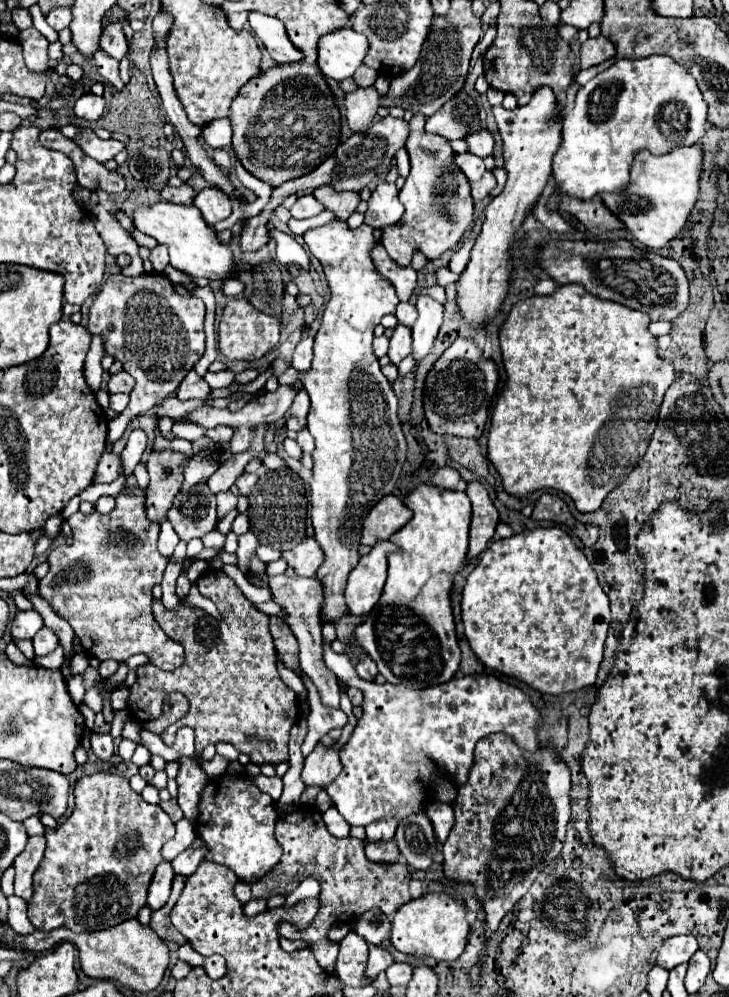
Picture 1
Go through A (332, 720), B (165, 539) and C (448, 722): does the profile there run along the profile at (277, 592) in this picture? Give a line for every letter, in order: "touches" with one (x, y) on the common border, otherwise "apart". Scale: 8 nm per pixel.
A: touches (317, 689)
B: apart
C: touches (326, 665)

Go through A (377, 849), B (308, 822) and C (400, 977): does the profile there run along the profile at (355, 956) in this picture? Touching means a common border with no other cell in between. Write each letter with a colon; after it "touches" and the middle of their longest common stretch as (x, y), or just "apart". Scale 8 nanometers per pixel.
A: apart
B: touches (336, 957)
C: apart

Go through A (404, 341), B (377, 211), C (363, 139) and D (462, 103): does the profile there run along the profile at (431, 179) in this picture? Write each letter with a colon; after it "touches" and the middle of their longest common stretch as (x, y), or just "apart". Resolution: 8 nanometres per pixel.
A: apart
B: touches (402, 205)
C: touches (408, 134)
D: touches (433, 133)

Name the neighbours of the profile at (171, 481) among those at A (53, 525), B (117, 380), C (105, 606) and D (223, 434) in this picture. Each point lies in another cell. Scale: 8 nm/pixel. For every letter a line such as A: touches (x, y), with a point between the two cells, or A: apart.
A: apart
B: apart
C: touches (145, 510)
D: apart

